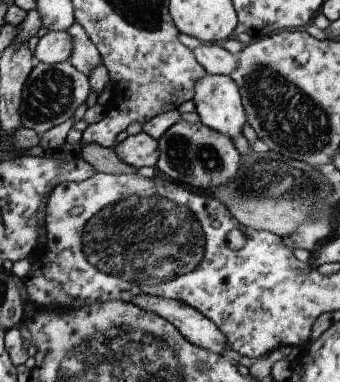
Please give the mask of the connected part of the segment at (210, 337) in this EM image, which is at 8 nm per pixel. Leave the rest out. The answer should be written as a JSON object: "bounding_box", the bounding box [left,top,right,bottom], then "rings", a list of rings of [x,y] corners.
{"bounding_box":[130,295,228,353],"rings":[[[153,295],[132,297],[130,303],[138,305],[140,309],[166,318],[166,321],[177,326],[191,342],[202,346],[204,349],[214,353],[222,353],[228,348],[228,339],[216,327],[216,324],[186,303],[163,297],[154,297]]]}

